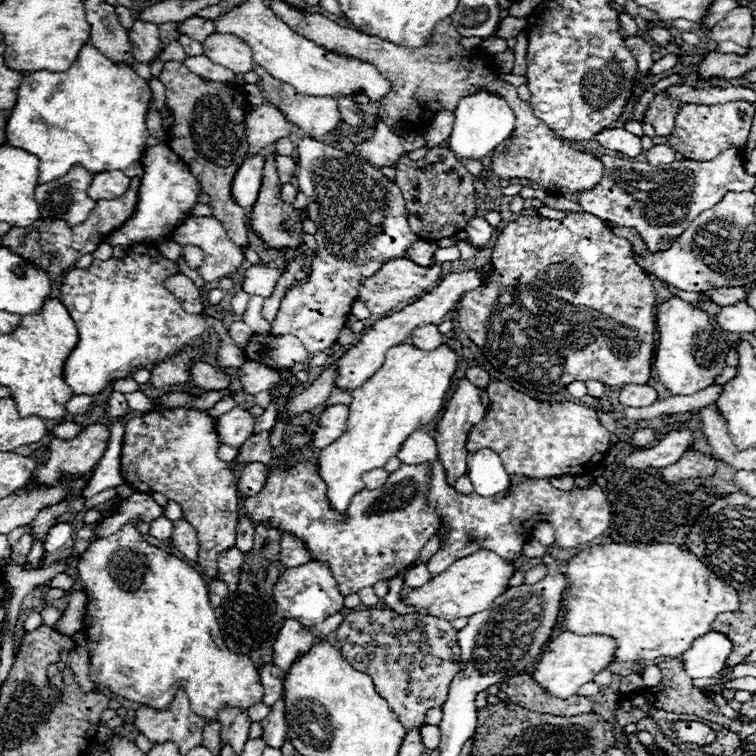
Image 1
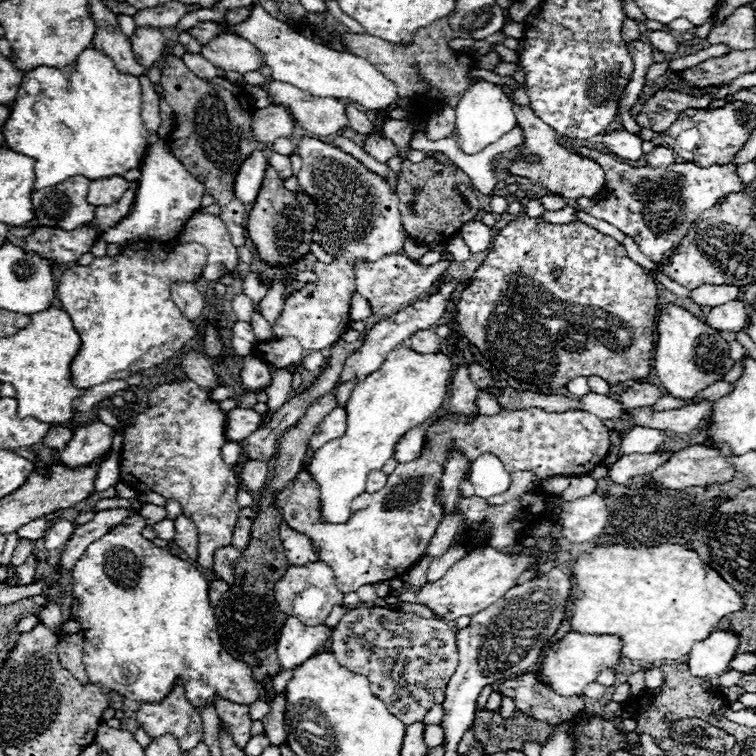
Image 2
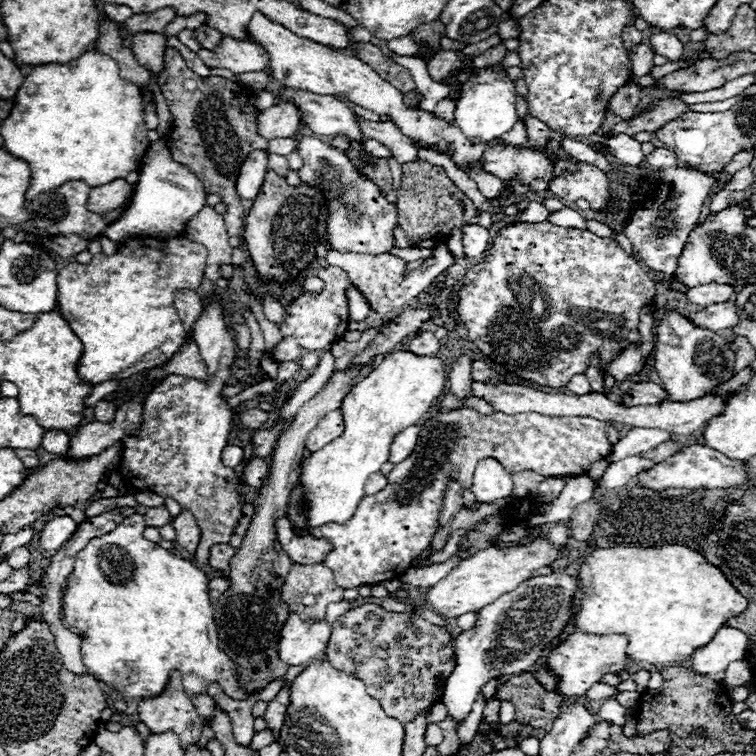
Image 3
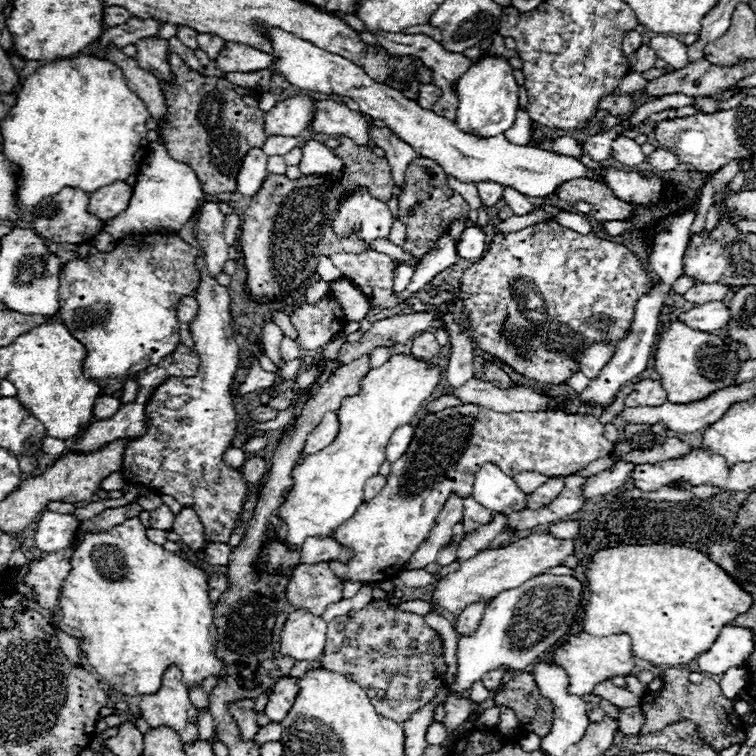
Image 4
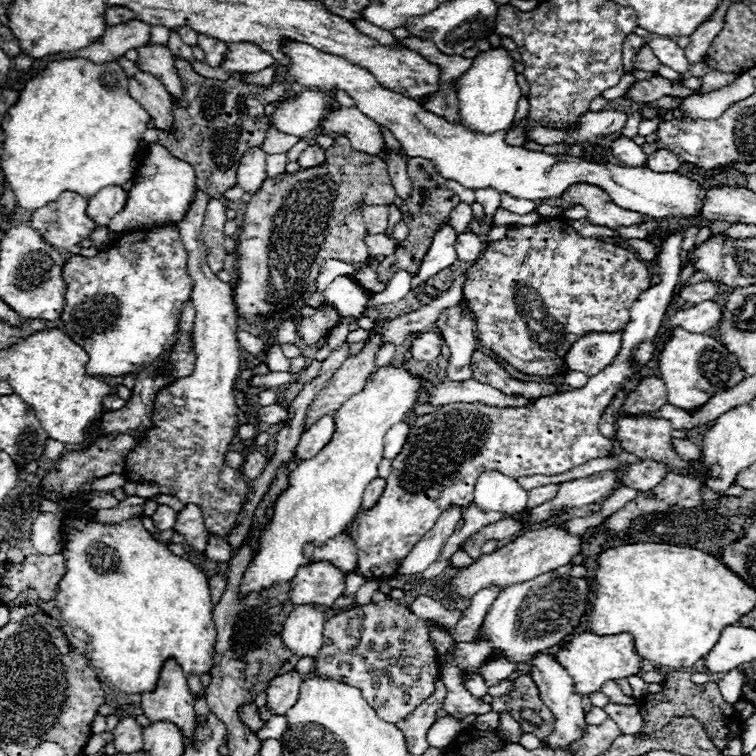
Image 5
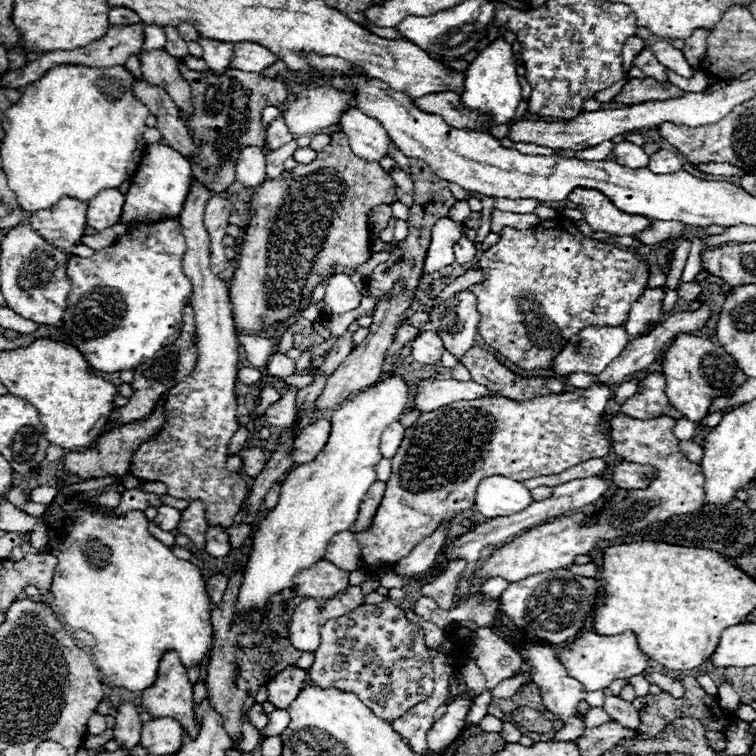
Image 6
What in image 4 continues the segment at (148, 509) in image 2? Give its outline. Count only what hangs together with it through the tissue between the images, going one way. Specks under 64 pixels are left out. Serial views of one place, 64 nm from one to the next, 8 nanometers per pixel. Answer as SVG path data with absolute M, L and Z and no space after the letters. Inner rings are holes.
M160 506L156 510L150 512L150 526L152 528L158 528L158 530L172 530L172 524L174 524L174 514L170 512L168 506Z

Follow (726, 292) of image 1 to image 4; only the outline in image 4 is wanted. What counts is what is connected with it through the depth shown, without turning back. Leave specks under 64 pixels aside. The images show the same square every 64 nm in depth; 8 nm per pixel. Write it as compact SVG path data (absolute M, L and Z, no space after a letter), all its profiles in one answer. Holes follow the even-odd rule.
M694 284L686 294L684 298L692 304L704 304L704 302L712 302L712 300L724 300L726 298L726 292L728 288L722 286L722 284Z

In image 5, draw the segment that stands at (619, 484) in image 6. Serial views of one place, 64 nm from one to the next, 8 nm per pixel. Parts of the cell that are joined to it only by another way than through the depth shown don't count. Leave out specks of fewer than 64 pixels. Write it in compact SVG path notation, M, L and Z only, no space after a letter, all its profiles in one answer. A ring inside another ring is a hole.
M638 462L638 464L626 466L618 482L622 486L646 492L646 490L652 490L656 484L660 484L664 476L666 476L666 466L656 464L656 462Z

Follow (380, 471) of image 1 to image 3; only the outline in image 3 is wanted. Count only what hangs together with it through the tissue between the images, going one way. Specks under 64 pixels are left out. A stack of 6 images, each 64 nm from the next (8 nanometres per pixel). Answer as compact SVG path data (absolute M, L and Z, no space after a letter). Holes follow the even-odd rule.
M376 474L376 476L370 476L368 478L368 484L366 484L366 496L372 496L372 494L376 494L376 492L380 492L384 486L386 486L388 482L386 482L386 476L384 474Z

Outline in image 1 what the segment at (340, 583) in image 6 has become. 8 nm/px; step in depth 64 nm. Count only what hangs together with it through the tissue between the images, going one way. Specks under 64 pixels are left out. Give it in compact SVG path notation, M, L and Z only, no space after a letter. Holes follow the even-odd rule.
M324 562L304 564L300 568L288 568L280 580L274 584L274 600L278 604L278 612L284 618L296 618L304 626L316 626L324 622L328 616L344 608L344 596L338 590L338 584Z

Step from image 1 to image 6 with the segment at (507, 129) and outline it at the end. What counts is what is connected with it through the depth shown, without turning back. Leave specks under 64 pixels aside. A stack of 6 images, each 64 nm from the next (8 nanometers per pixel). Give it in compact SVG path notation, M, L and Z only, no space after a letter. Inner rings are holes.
M496 38L490 42L484 50L478 52L478 56L470 62L464 76L464 94L462 102L468 108L478 108L482 112L492 112L496 116L496 122L506 122L514 118L514 112L518 104L522 102L522 90L516 74L516 56L512 52L512 46L504 38Z

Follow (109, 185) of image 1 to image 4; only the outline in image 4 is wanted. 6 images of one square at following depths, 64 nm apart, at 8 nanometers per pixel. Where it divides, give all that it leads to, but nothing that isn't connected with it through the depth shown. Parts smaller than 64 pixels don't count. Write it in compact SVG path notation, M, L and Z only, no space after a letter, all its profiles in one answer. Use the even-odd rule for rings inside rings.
M126 182L110 184L108 188L100 188L100 192L90 194L88 212L98 216L100 220L110 220L128 206L130 196L132 196L132 188Z

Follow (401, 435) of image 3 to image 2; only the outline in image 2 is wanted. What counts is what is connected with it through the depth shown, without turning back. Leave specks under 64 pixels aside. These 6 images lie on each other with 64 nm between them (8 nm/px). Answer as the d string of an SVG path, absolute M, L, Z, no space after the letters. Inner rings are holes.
M412 428L406 432L398 442L396 442L396 454L392 456L396 462L410 462L418 458L420 450L424 444L424 430L422 428Z

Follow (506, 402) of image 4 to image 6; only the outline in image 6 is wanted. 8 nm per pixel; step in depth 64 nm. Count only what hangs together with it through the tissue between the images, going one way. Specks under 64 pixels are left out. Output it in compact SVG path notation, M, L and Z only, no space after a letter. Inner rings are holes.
M424 378L414 386L414 410L420 410L422 414L432 412L440 406L446 406L456 400L474 400L484 394L490 394L492 390L476 384L476 382L460 382L460 380L436 380L436 378Z

